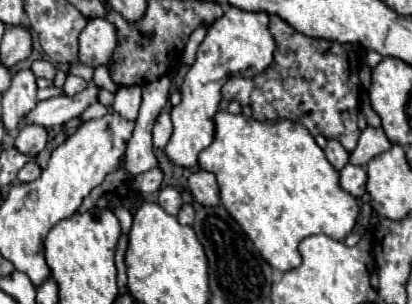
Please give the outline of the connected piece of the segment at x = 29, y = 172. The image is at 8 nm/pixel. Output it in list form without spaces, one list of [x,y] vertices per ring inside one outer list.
[[[27,162],[27,164],[19,170],[17,180],[19,180],[19,182],[31,182],[31,180],[35,180],[39,174],[41,174],[39,164],[37,164],[37,162]]]

